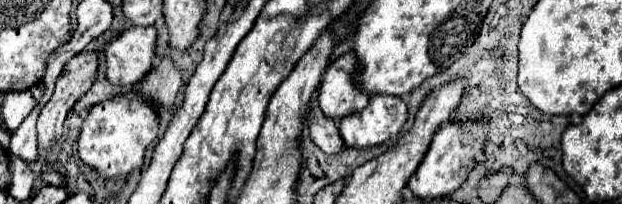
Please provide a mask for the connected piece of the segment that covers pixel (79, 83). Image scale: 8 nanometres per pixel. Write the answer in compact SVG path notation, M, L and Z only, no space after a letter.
M81 51L79 55L75 55L63 67L63 73L59 75L59 79L55 83L55 91L53 91L51 99L41 107L39 119L37 119L37 133L39 133L37 135L37 151L39 151L41 159L45 159L47 151L51 151L57 145L57 141L61 139L61 135L63 135L63 121L65 121L69 109L91 87L95 73L97 73L97 55L93 51Z

